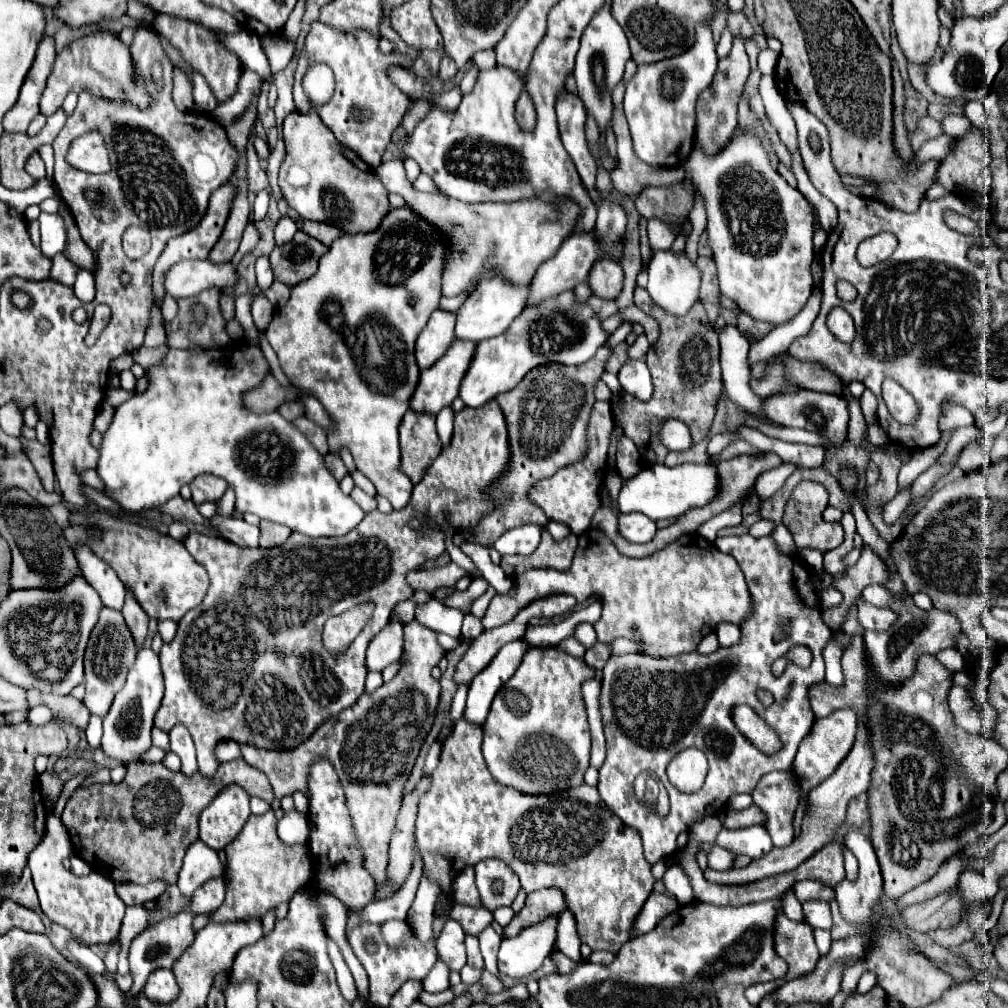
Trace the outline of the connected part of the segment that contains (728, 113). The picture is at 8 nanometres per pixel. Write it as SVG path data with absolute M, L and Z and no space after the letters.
M735 36L729 56L719 60L717 74L711 86L701 92L697 104L697 142L707 154L717 154L725 146L725 142L733 136L737 128L737 100L743 94L747 76L749 76L749 58L745 54L745 38Z

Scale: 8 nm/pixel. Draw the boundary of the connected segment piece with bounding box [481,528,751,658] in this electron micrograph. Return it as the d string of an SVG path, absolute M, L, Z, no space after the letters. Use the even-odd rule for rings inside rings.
M589 528L579 536L579 546L575 550L575 558L569 570L555 570L555 568L535 568L529 572L523 572L515 578L515 594L495 594L489 610L485 614L483 628L491 630L499 624L507 624L519 608L525 608L531 600L549 596L549 594L571 594L577 598L577 602L587 602L591 596L597 596L603 604L601 618L595 622L595 632L599 642L613 642L615 638L635 638L645 642L645 648L641 654L651 658L667 658L667 656L679 656L685 652L693 652L695 646L707 636L709 632L715 632L715 626L719 622L733 622L741 624L751 614L751 598L749 590L743 578L743 572L737 564L737 560L729 554L723 554L711 544L709 540L703 540L699 534L685 534L679 540L667 544L663 550L655 552L647 558L629 558L623 556L615 544L605 536L599 528Z

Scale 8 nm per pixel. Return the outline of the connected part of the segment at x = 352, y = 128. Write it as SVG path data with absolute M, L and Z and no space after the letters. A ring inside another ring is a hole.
M315 22L305 40L305 50L299 56L299 66L295 74L295 104L297 110L303 114L311 110L311 100L303 92L301 80L313 62L327 64L335 74L335 94L327 104L319 108L323 124L335 134L335 138L343 146L357 152L361 160L375 168L375 164L381 164L381 154L389 144L393 130L401 124L403 116L409 112L411 106L411 98L389 80L387 72L391 66L401 66L403 70L409 70L413 66L413 58L403 54L383 54L379 50L379 36L373 36L367 30L341 32L327 24ZM355 112L367 116L367 120L357 122Z

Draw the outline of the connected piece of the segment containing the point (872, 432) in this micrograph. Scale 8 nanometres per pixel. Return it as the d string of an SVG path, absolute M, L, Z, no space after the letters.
M867 424L867 444L869 446L885 446L889 444L889 438L879 424Z

